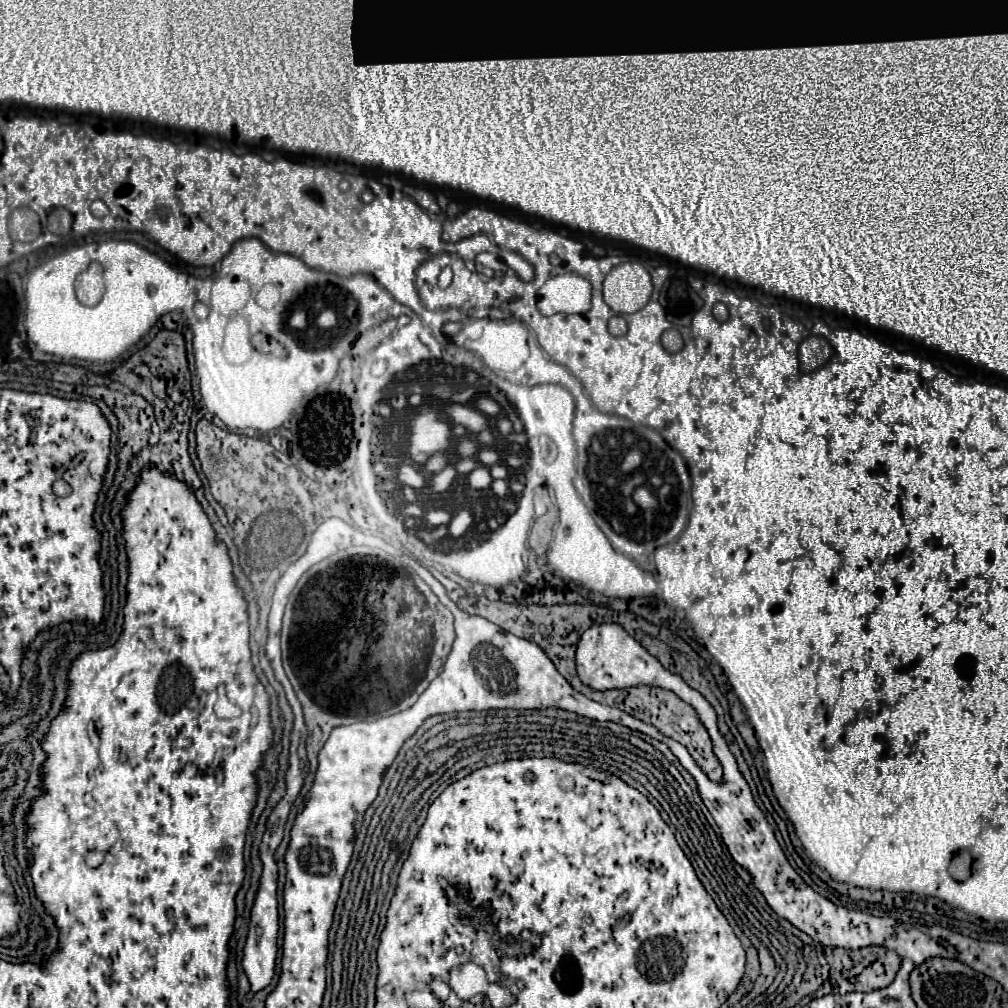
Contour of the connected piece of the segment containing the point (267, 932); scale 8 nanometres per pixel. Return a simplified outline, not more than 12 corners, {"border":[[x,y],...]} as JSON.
{"border":[[262,873],[242,967],[252,991],[274,977],[278,873]]}

